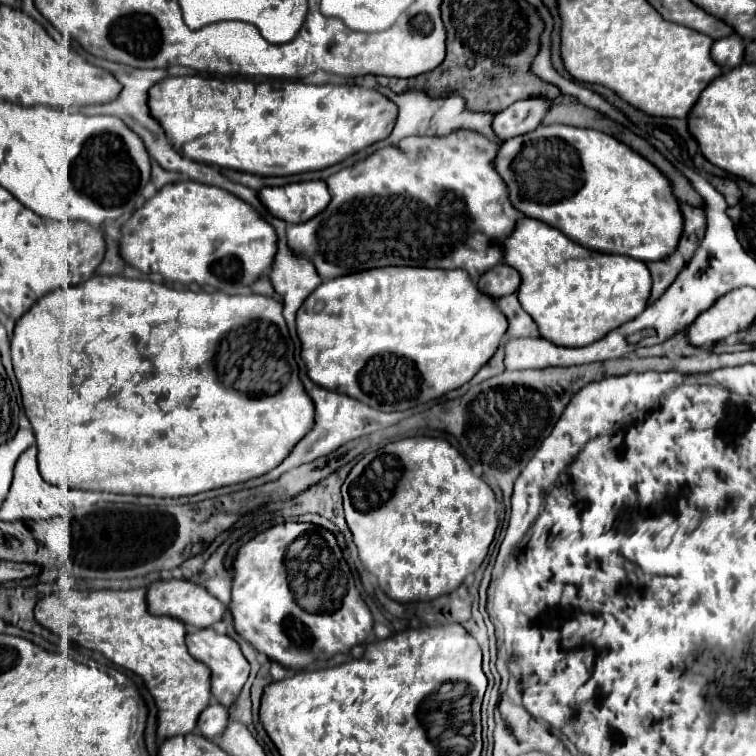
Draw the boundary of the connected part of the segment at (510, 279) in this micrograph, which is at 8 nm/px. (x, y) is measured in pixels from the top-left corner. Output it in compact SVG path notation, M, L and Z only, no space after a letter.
M499 263L497 267L493 267L491 271L487 271L477 287L481 293L493 297L493 299L499 299L499 297L505 297L505 295L511 295L519 289L519 283L521 283L521 277L515 269L511 269L509 265L505 263Z

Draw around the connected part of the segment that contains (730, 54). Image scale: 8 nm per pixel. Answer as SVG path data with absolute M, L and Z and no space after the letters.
M733 33L715 41L711 47L711 57L723 71L731 71L743 61L743 39Z

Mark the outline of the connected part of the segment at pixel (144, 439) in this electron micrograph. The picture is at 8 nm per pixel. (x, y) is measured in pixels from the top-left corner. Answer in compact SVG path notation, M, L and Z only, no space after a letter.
M93 275L81 285L47 293L15 325L11 337L11 357L17 383L21 387L23 407L33 425L39 447L41 477L65 489L87 489L107 493L131 493L151 497L185 497L221 485L235 485L275 469L291 447L311 429L313 403L299 383L297 363L293 359L293 341L289 337L281 303L263 295L225 295L175 291L165 285L119 275Z

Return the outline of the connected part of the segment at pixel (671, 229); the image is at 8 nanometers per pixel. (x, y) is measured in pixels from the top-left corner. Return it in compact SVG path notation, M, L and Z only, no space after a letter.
M539 125L531 133L503 141L493 165L505 181L515 209L519 209L525 217L539 219L559 229L563 235L587 249L627 255L643 263L665 259L671 251L675 251L683 215L671 191L671 183L667 183L667 177L657 167L651 167L647 159L635 155L631 147L611 139L609 135L567 125Z

